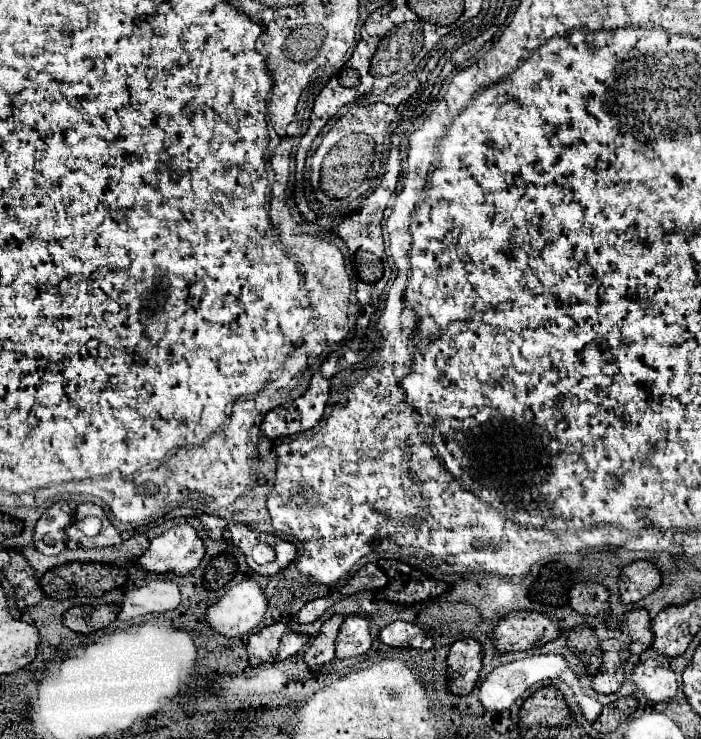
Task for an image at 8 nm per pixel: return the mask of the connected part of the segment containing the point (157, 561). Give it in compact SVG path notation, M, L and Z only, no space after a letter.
M177 525L151 541L147 553L139 557L139 565L149 573L171 571L175 575L187 575L201 563L203 555L205 555L205 545L203 545L203 539L199 537L199 533L191 525Z

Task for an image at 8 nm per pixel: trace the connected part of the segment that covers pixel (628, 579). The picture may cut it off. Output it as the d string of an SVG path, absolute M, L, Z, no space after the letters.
M635 561L623 569L619 577L619 591L623 603L635 603L653 593L663 581L661 571L649 561Z

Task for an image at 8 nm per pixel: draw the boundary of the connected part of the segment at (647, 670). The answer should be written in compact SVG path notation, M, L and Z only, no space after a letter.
M647 659L637 665L631 679L649 697L649 701L661 703L677 695L677 677L669 665L659 663L659 659Z

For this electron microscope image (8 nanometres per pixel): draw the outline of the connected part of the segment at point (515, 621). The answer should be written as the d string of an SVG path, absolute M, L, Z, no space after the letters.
M517 611L495 627L495 647L499 653L529 651L539 649L561 635L561 621L547 619L547 615L539 615L537 611Z

